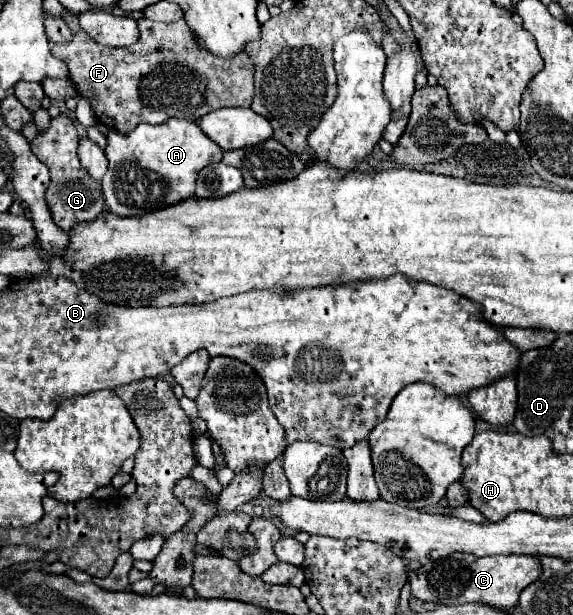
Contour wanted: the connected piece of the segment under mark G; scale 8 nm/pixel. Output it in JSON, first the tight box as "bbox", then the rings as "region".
{"bbox":[32,113,104,231],"region":[[[60,113],[58,117],[54,117],[50,121],[50,127],[44,133],[38,133],[34,137],[32,145],[32,153],[48,167],[50,171],[50,185],[46,189],[46,205],[52,213],[54,223],[62,229],[68,231],[74,223],[82,223],[82,221],[92,221],[94,217],[98,217],[104,211],[104,197],[102,191],[98,187],[98,183],[86,173],[86,169],[82,167],[76,149],[78,149],[78,133],[74,127],[74,121],[66,115]]]}

